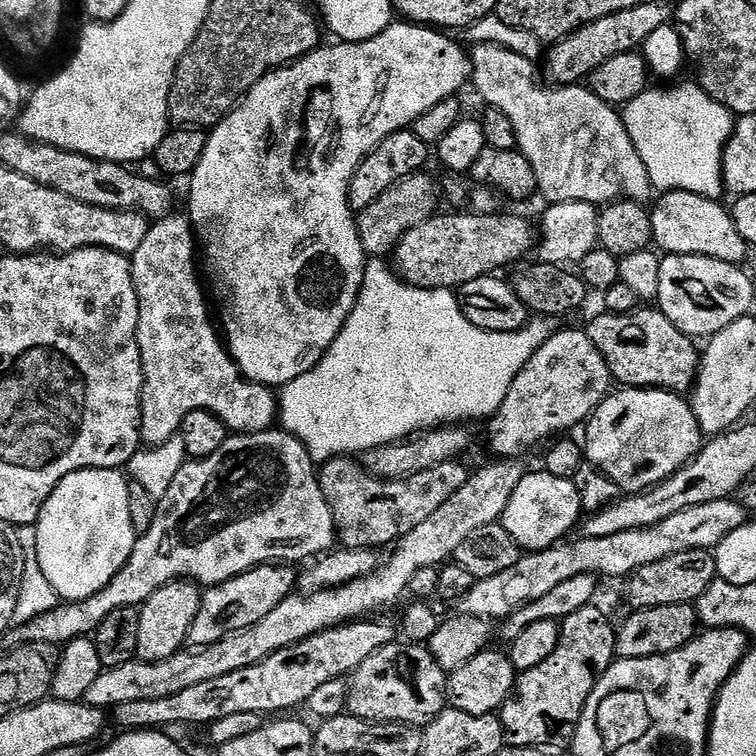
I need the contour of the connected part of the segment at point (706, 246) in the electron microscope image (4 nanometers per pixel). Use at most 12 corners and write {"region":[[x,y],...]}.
{"region":[[665,192],[651,209],[659,251],[737,266],[749,247],[723,203]]}

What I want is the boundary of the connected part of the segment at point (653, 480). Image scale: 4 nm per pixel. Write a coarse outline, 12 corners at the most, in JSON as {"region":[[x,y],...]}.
{"region":[[621,387],[583,429],[587,463],[646,492],[699,454],[681,393]]}

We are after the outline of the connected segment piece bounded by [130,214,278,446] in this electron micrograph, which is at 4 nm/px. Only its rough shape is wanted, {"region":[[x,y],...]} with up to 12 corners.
{"region":[[187,215],[130,259],[141,441],[195,411],[269,431],[277,393],[243,376],[208,313]]}

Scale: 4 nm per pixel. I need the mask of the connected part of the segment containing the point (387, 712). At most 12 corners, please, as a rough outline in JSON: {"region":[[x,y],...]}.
{"region":[[391,644],[351,673],[347,715],[427,726],[448,677],[425,645]]}

